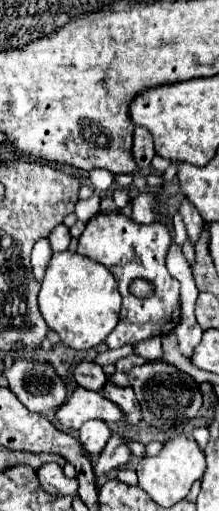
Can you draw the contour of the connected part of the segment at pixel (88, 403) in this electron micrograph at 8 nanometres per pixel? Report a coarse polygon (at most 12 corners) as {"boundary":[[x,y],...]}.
{"boundary":[[77,387],[57,411],[67,429],[87,419],[119,421],[123,411],[101,391]]}

